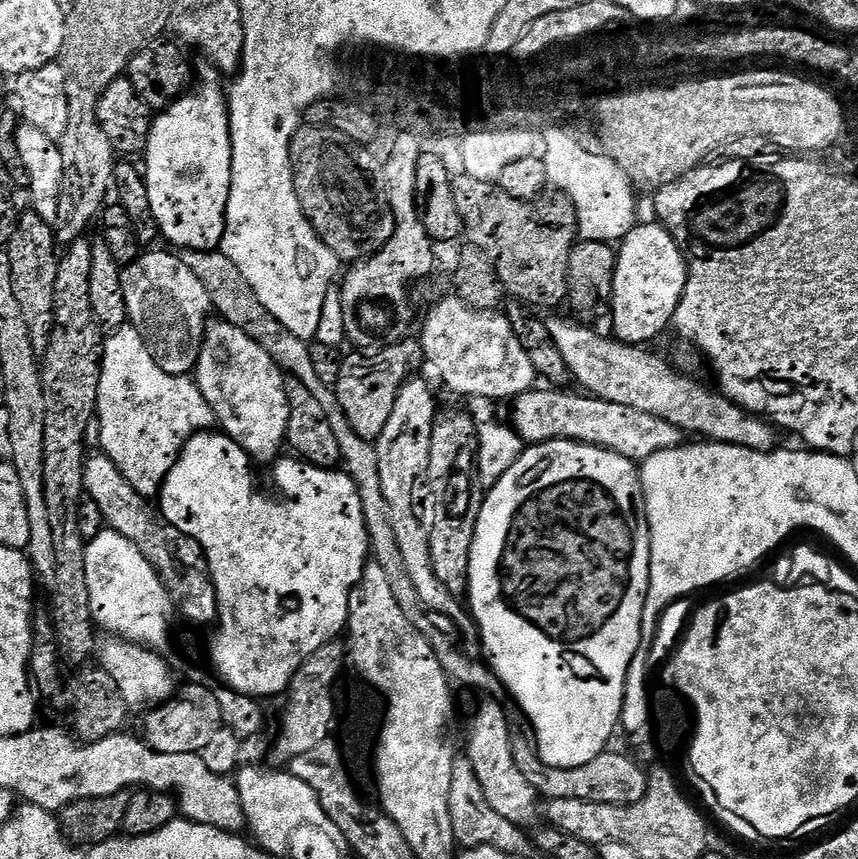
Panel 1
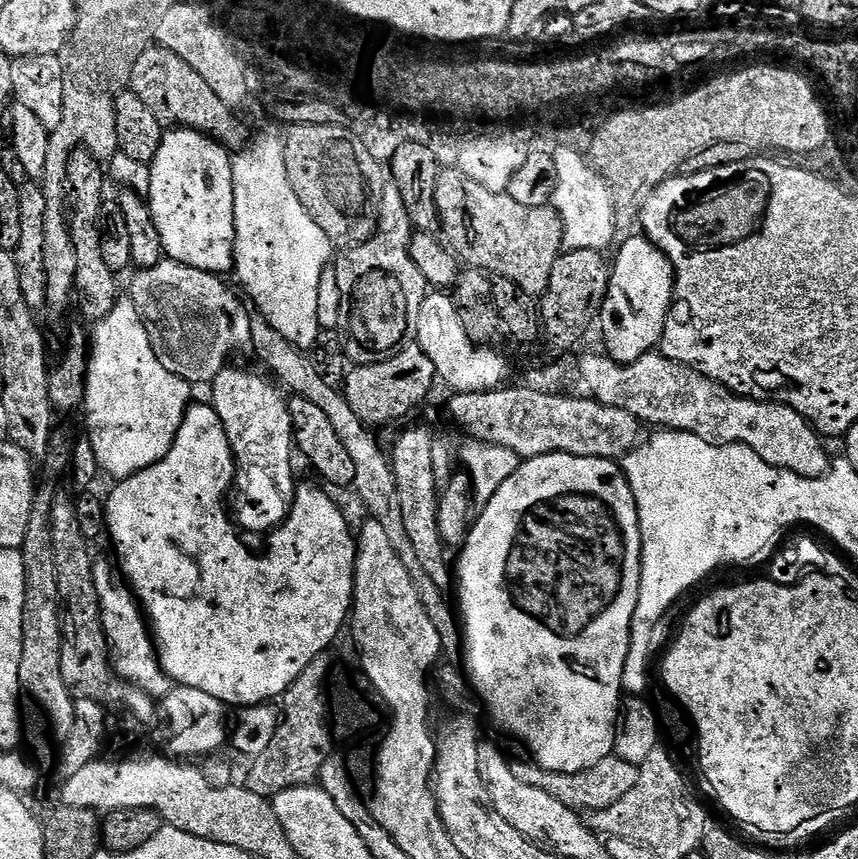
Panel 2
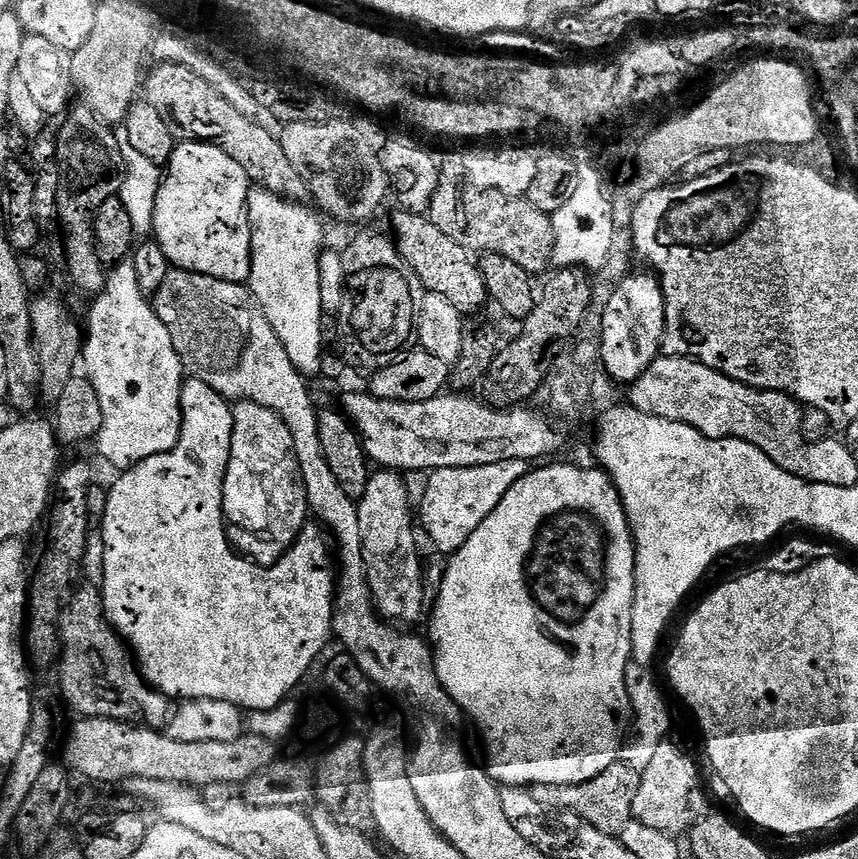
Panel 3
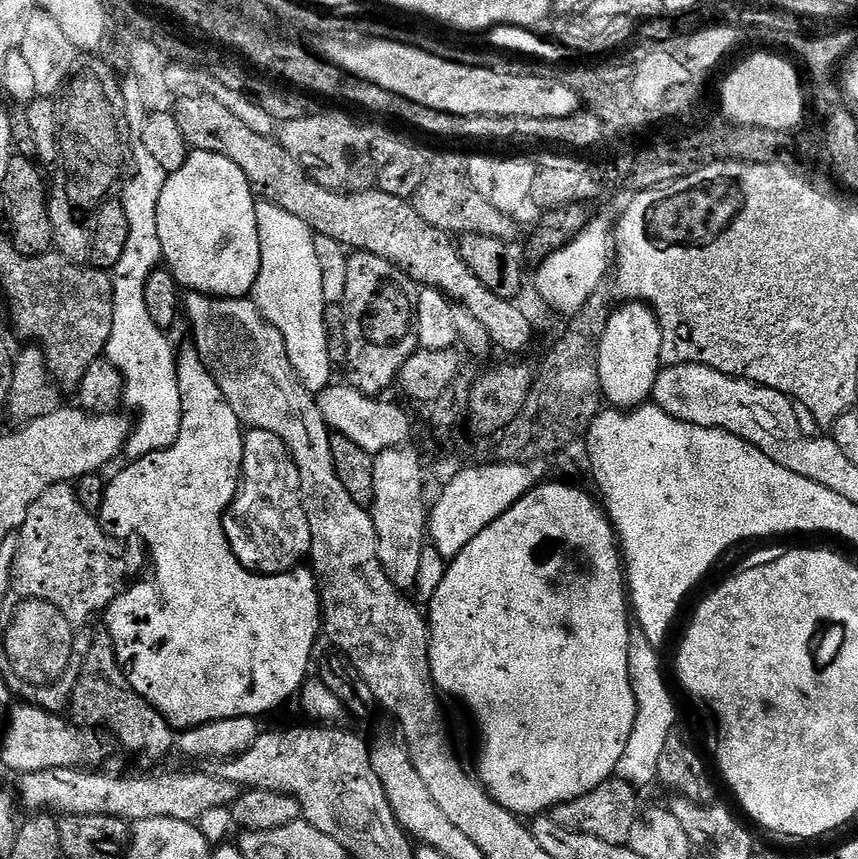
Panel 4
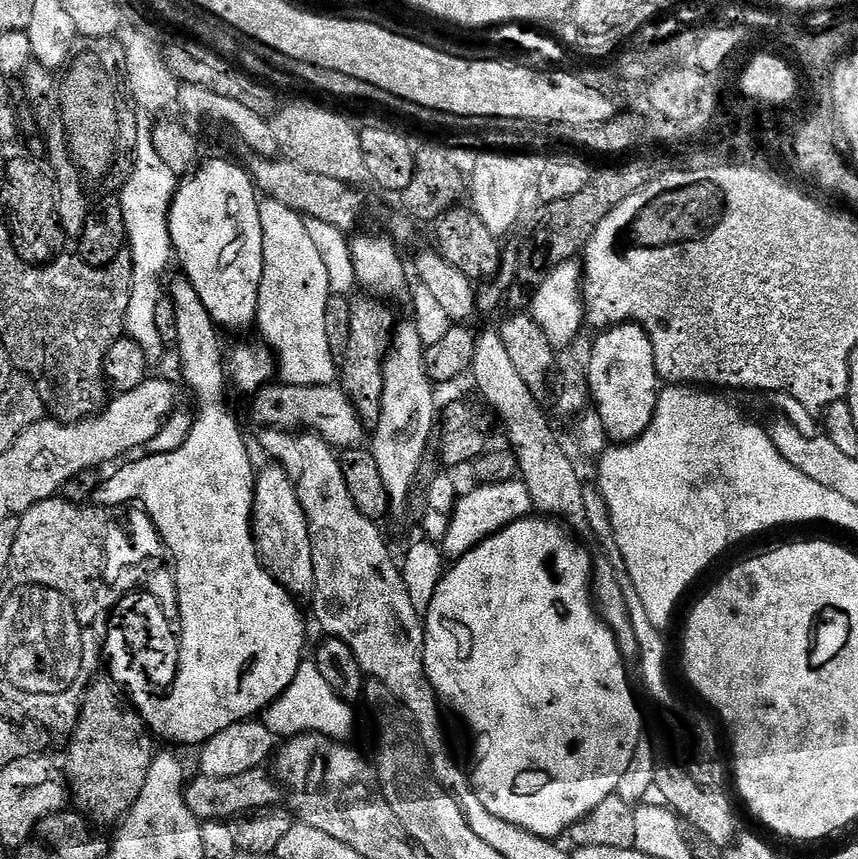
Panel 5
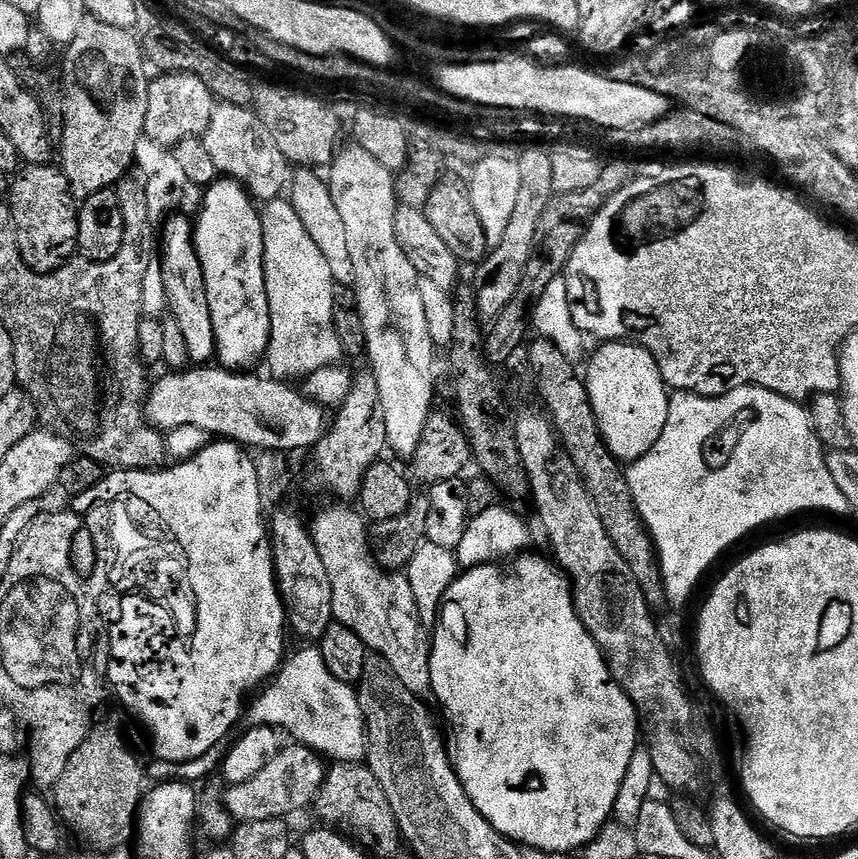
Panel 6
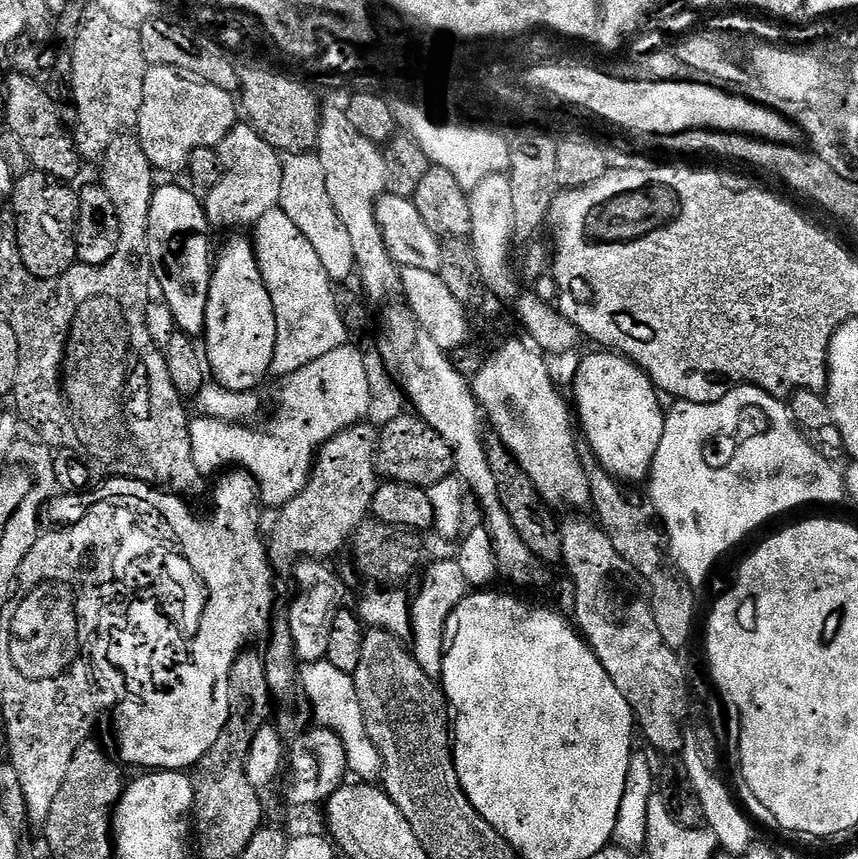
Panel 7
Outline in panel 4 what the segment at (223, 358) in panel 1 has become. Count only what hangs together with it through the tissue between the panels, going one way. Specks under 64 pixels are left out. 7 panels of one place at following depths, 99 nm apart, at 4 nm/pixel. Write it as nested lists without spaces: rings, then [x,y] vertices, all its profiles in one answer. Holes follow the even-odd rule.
[[[254,428],[244,433],[244,457],[240,467],[240,483],[235,500],[230,505],[230,520],[237,524],[252,540],[231,541],[232,551],[240,560],[240,565],[261,576],[277,576],[283,572],[301,567],[309,559],[312,550],[310,522],[302,506],[302,478],[298,466],[282,438],[270,430]]]

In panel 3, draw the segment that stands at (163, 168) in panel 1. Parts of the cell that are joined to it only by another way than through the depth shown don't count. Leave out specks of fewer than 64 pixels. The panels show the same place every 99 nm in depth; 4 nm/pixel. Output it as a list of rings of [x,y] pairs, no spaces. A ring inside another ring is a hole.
[[[180,142],[168,159],[156,195],[152,232],[162,246],[169,265],[185,272],[206,274],[226,282],[242,284],[252,269],[252,227],[248,217],[250,181],[246,170],[218,146],[203,142]]]

